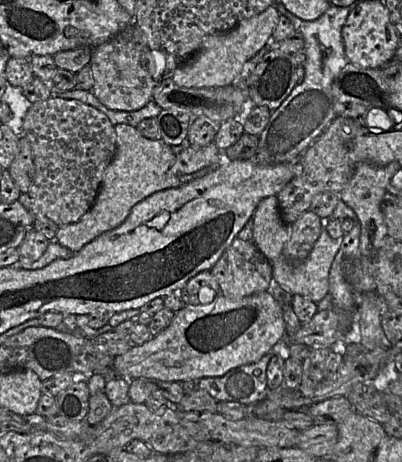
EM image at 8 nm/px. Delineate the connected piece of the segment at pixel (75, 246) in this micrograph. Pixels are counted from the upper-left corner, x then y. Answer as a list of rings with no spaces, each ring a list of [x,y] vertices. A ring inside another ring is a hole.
[[[117,124],[114,129],[116,153],[104,172],[93,206],[77,222],[59,226],[54,239],[73,253],[79,252],[99,235],[122,224],[137,203],[156,192],[181,185],[177,157],[168,144],[162,139],[148,139],[136,127],[128,124]]]

